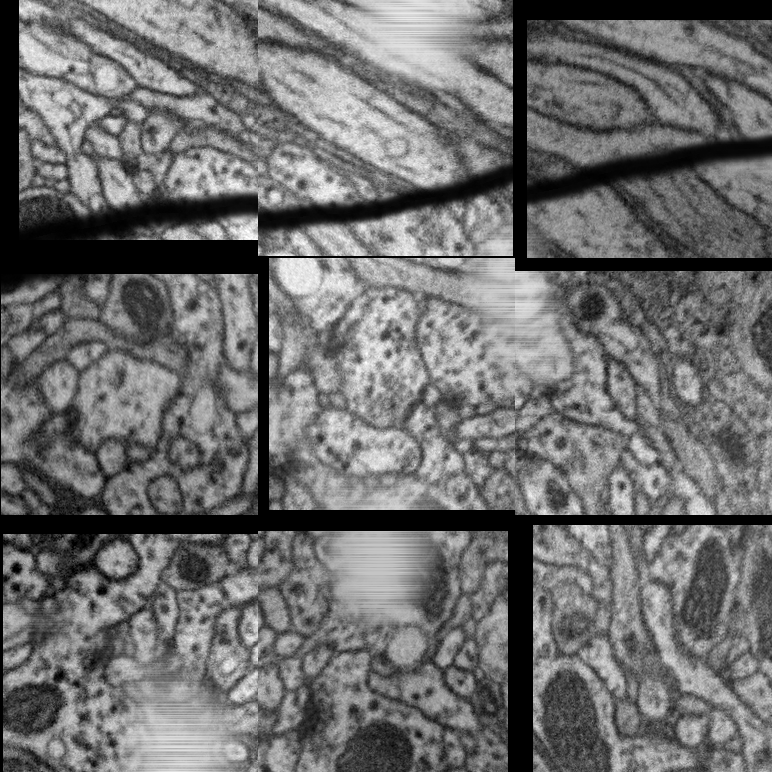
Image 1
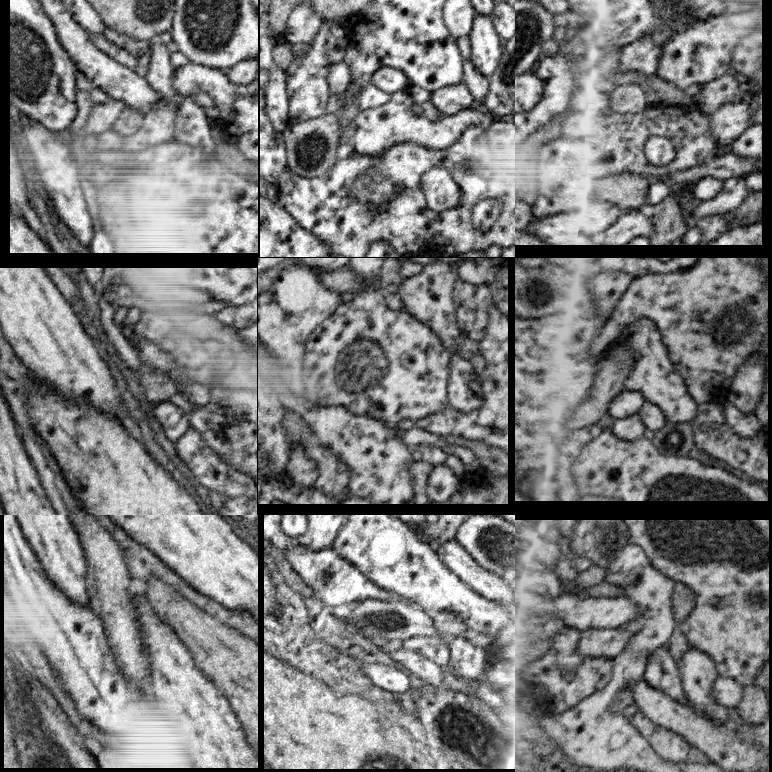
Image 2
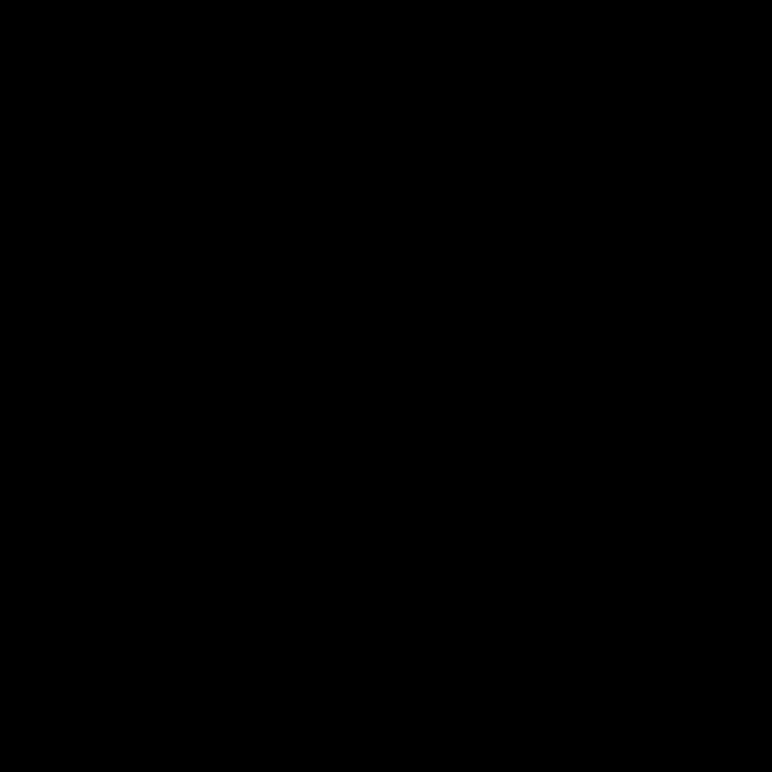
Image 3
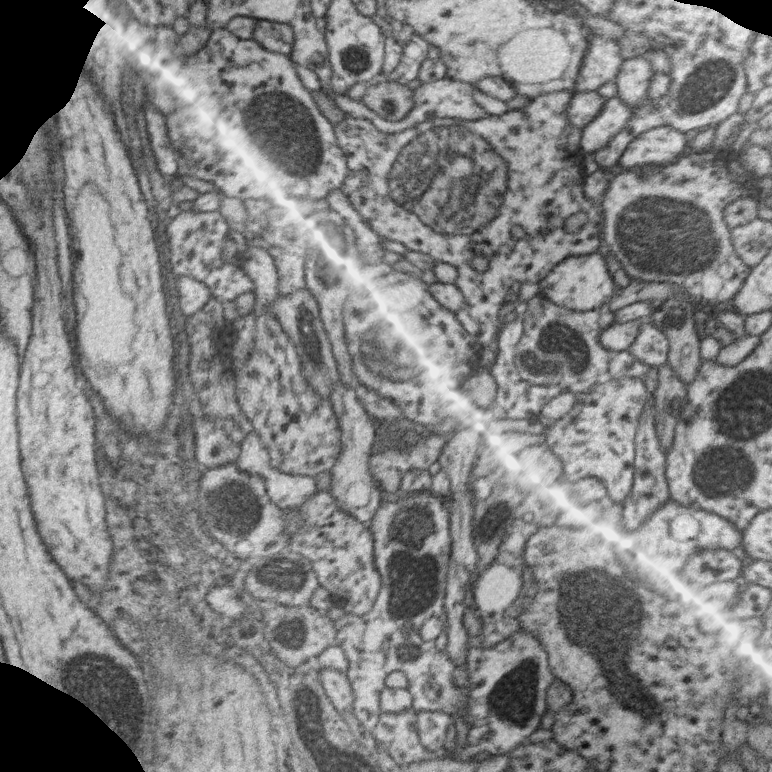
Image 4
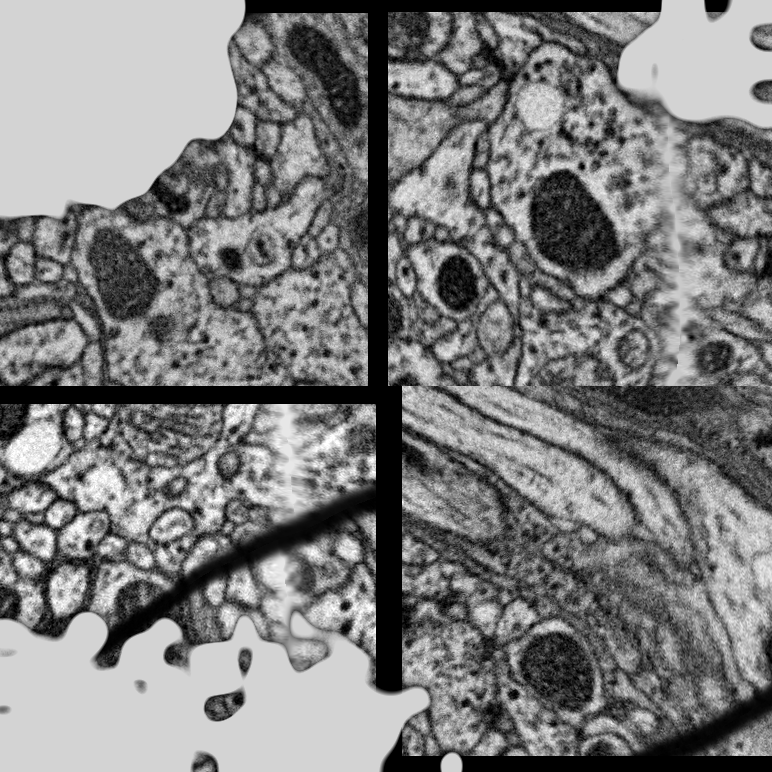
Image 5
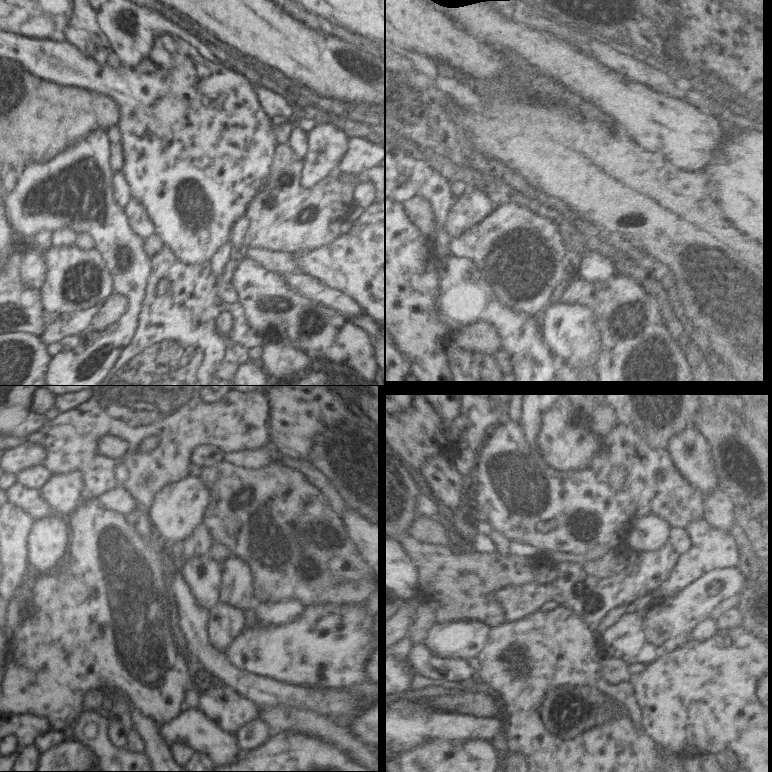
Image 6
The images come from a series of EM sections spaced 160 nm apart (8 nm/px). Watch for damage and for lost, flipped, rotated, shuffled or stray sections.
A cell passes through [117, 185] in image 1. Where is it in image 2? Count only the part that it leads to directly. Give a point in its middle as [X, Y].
[119, 82]

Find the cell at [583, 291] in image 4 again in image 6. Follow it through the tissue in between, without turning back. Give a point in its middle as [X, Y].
[176, 508]

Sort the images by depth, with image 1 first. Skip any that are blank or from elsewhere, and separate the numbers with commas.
1, 2, 4, 5, 6

